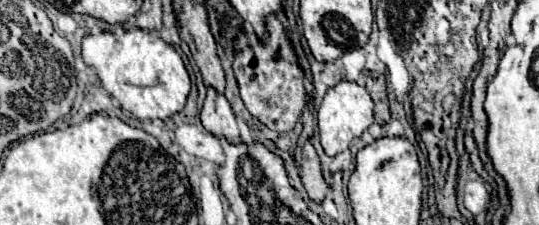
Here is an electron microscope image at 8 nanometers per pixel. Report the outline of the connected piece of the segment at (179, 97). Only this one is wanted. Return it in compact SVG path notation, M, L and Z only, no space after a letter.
M135 28L129 32L117 32L117 34L113 32L99 32L97 36L89 34L83 38L83 60L85 64L97 70L97 76L103 88L121 104L123 110L127 110L137 120L153 120L153 118L167 120L185 108L185 100L189 96L189 86L191 86L189 74L177 50L171 44L163 42L157 32Z

